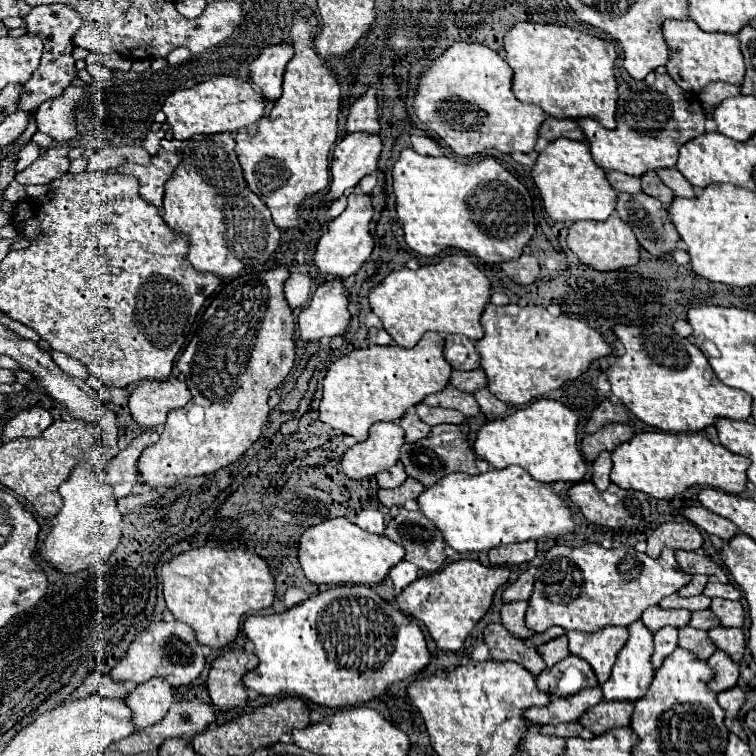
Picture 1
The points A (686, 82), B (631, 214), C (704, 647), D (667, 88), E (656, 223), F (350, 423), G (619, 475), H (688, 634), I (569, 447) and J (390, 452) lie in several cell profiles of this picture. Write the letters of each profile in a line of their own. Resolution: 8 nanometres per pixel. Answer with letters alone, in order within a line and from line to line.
A
B E
C H
D
F
G
I
J

